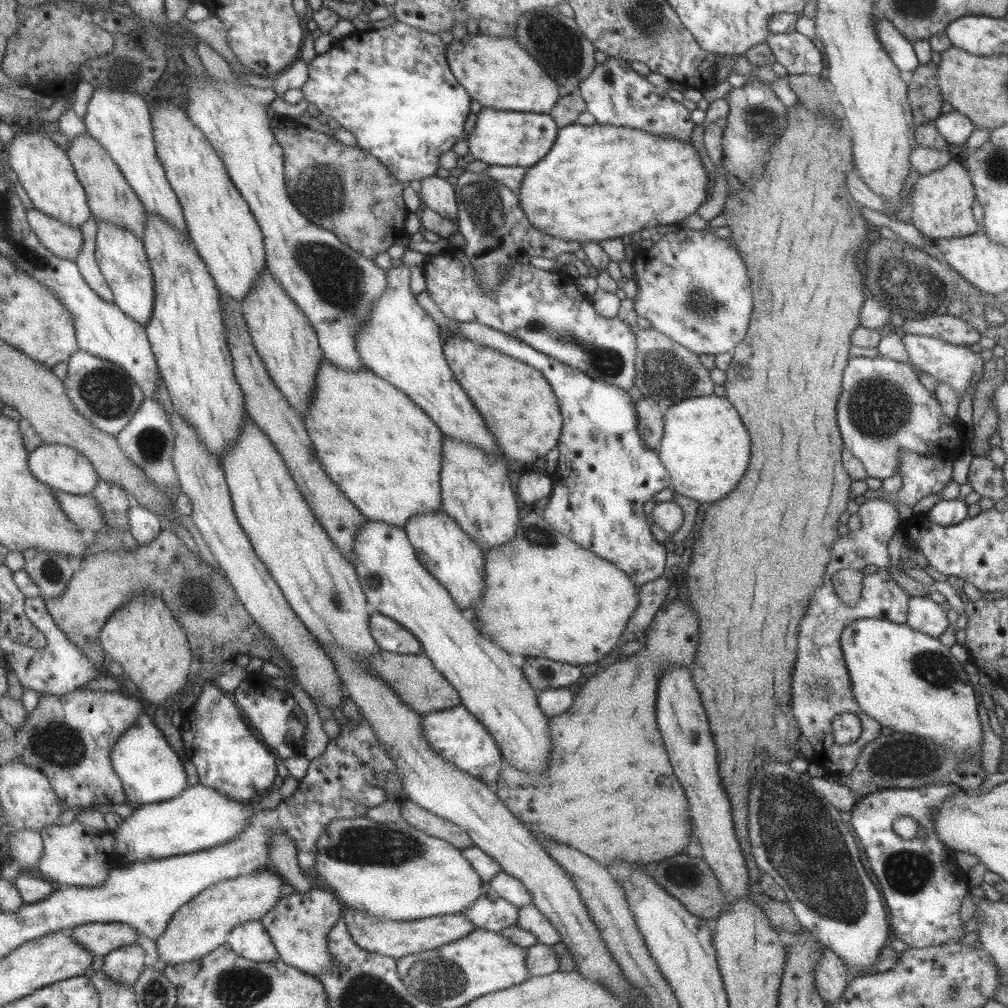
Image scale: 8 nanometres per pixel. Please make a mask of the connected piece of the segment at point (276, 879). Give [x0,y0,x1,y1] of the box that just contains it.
[153,869,281,964]

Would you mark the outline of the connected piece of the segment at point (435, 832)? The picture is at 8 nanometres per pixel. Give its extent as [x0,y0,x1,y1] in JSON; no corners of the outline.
[400,799,473,849]

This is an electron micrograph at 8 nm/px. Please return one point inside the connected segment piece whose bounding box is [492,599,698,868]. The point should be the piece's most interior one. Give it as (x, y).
(606, 760)

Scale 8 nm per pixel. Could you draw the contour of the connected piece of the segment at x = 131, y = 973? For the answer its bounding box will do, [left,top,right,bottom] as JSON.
[101,942,145,987]

